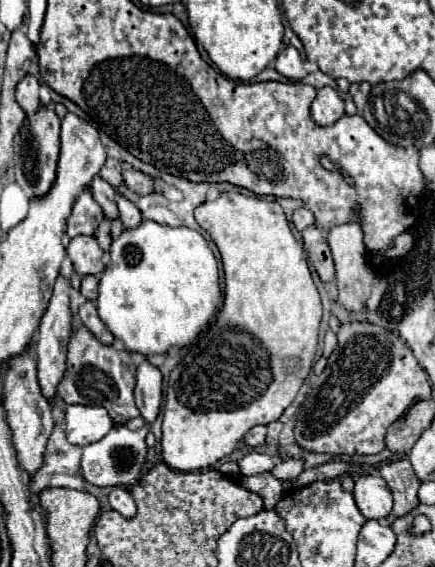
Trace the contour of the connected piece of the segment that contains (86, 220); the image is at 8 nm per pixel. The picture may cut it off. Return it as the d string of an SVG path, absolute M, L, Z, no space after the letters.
M84 188L80 192L80 196L76 198L76 204L72 208L72 214L68 218L68 230L66 234L70 238L80 236L80 234L94 234L94 230L98 228L100 220L104 218L100 204L92 198L90 190Z

